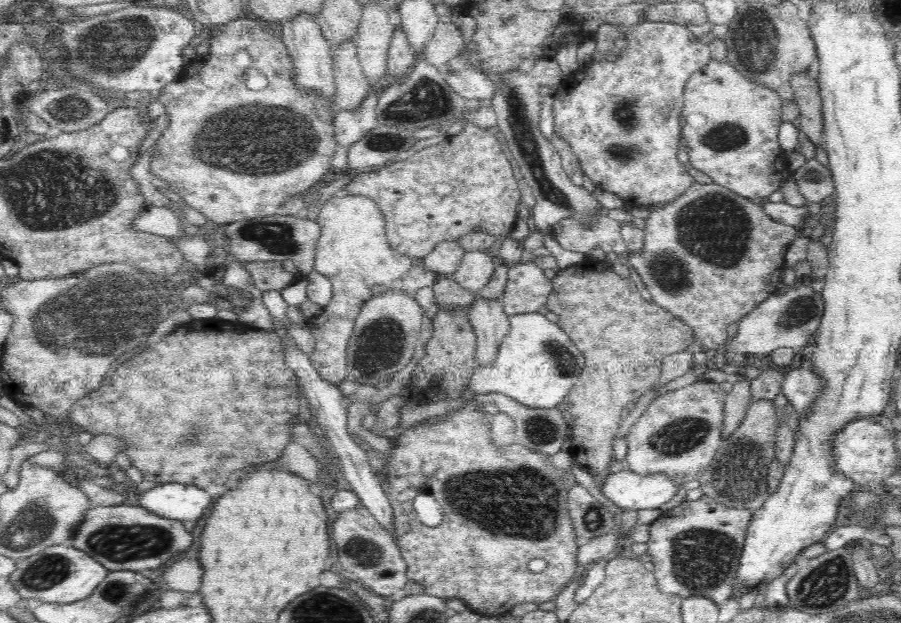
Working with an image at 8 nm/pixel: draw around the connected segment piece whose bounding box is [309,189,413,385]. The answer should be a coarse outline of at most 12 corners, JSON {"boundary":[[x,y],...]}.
{"boundary":[[371,198],[317,215],[313,270],[333,294],[310,320],[309,359],[331,385],[364,303],[413,267]]}

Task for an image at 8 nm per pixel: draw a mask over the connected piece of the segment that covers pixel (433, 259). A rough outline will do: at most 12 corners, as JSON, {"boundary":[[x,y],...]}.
{"boundary":[[456,240],[440,242],[424,268],[454,274],[466,254]]}

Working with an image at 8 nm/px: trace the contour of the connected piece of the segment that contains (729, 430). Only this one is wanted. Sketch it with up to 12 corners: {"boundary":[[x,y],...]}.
{"boundary":[[736,381],[725,396],[722,440],[744,420],[750,383]]}

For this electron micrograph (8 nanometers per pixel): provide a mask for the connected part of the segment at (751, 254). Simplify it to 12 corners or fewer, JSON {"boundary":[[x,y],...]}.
{"boundary":[[698,177],[629,261],[721,351],[783,284],[796,227]]}

